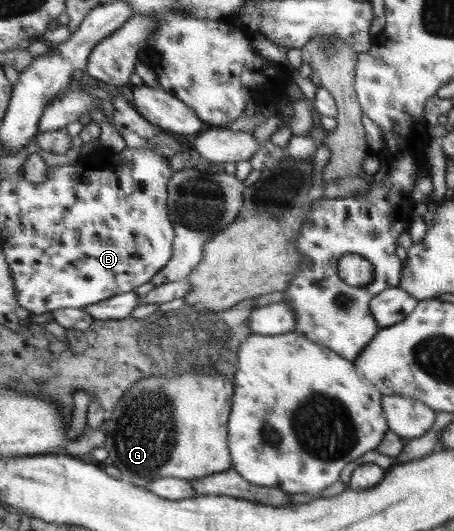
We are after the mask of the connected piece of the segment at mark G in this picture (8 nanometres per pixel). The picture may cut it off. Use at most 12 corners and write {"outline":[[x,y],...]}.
{"outline":[[150,375],[103,422],[143,489],[232,468],[233,380]]}

